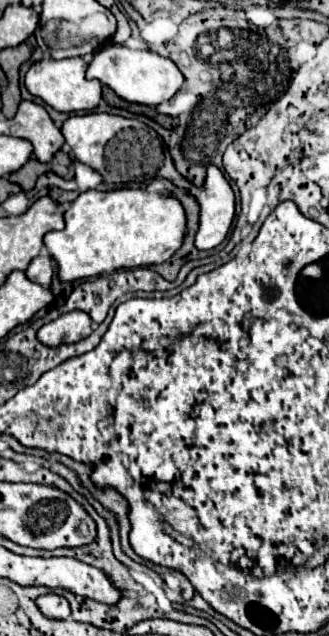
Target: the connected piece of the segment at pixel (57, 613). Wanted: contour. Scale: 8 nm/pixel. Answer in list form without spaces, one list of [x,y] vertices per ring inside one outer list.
[[[46,594],[46,596],[40,596],[36,600],[38,608],[42,610],[44,616],[48,618],[56,618],[56,620],[66,620],[70,616],[70,604],[64,596],[58,596],[58,594]]]

